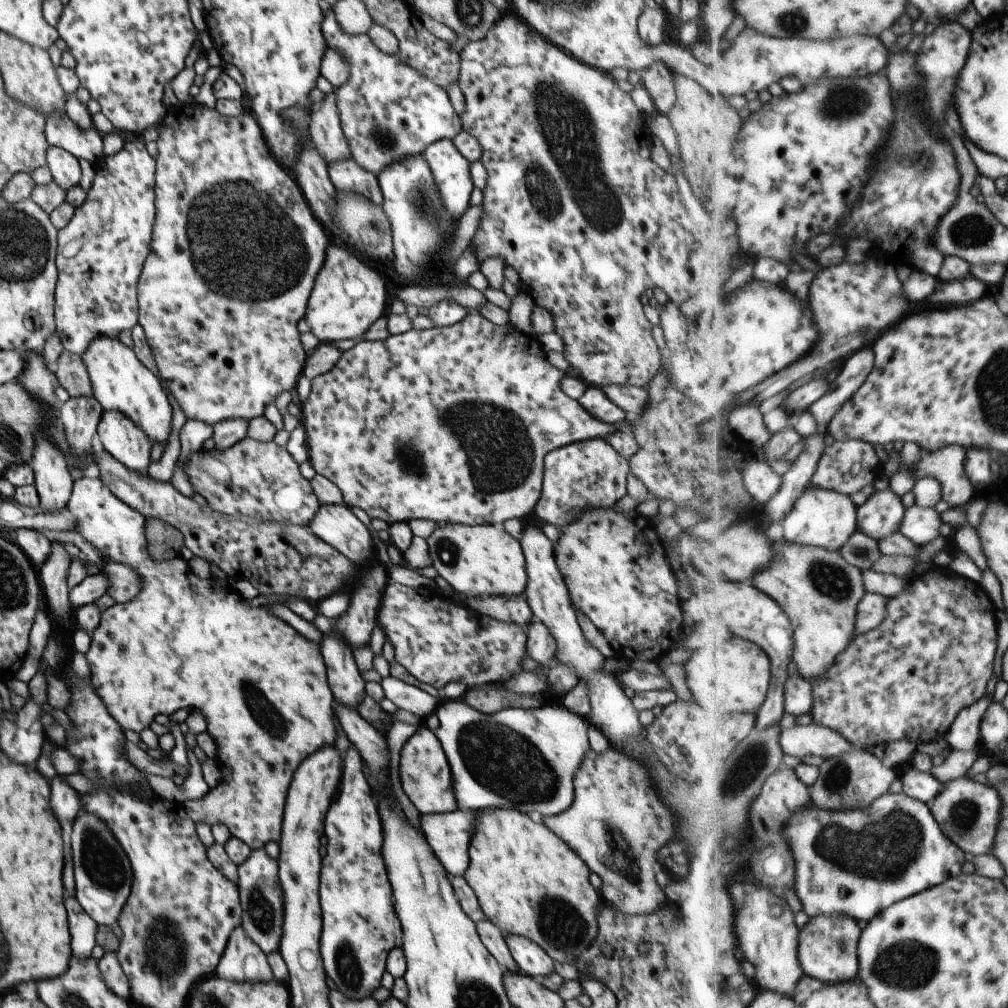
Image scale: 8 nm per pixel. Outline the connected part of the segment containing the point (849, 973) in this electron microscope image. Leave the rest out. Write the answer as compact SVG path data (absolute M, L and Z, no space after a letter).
M822 915L811 917L802 929L800 956L808 976L818 978L824 984L847 983L860 979L861 960L859 944L863 930L859 920L842 915Z

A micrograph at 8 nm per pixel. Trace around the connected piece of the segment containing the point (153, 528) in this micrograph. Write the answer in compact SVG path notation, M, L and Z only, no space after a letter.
M146 519L146 550L155 561L182 558L180 550L185 545L183 534L171 524L158 519Z

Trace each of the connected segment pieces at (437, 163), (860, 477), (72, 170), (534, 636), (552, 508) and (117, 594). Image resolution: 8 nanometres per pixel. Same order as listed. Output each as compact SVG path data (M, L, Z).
M450 139L437 140L423 155L430 165L444 206L456 224L468 210L470 194L475 187L471 177L471 163Z
M848 439L847 441L835 441L826 449L819 464L818 472L810 485L816 488L825 488L843 492L852 496L855 492L864 490L869 484L874 483L876 470L880 464L880 454L876 452L876 446L868 441L860 439Z
M49 145L47 150L47 167L53 176L53 181L59 184L66 192L72 186L79 186L80 163L71 152L66 152L63 148Z
M531 620L526 626L527 651L529 657L542 666L550 665L551 658L557 652L557 640L546 625Z
M605 437L552 449L543 460L543 487L534 512L555 527L567 525L592 507L614 506L627 494L628 478L631 478L629 459L624 458Z
M112 563L102 568L110 580L110 588L106 594L110 595L116 603L127 603L144 588L144 578L135 567L130 564Z

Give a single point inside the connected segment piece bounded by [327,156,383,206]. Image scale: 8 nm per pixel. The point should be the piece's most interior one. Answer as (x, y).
(347, 176)

